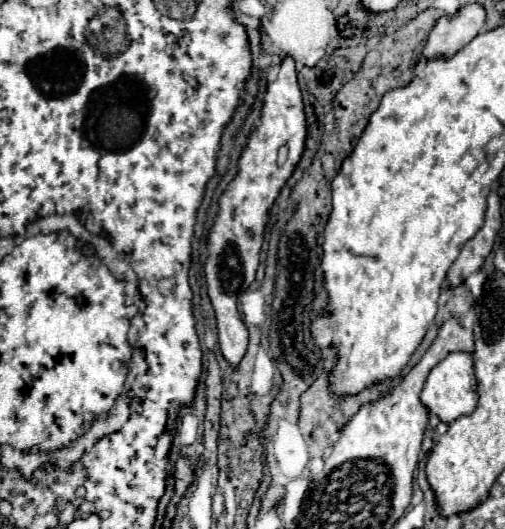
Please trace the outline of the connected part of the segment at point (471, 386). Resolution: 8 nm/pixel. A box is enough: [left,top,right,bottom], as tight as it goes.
[421,352,477,422]

